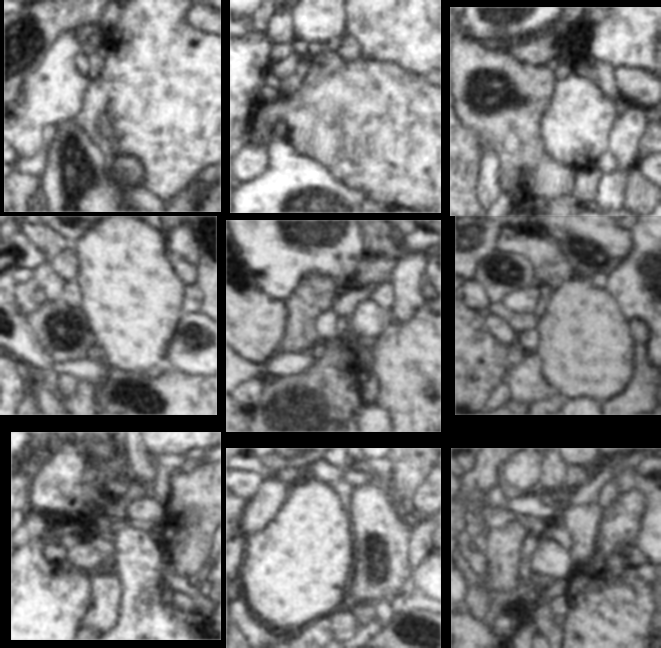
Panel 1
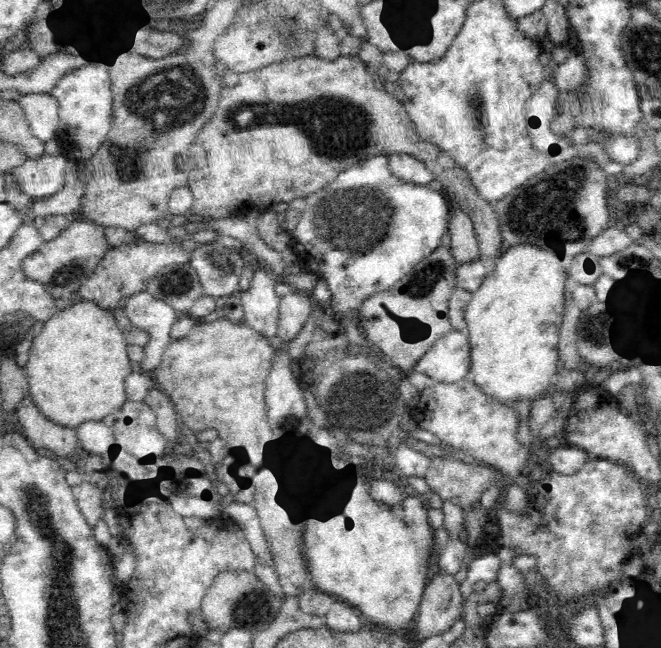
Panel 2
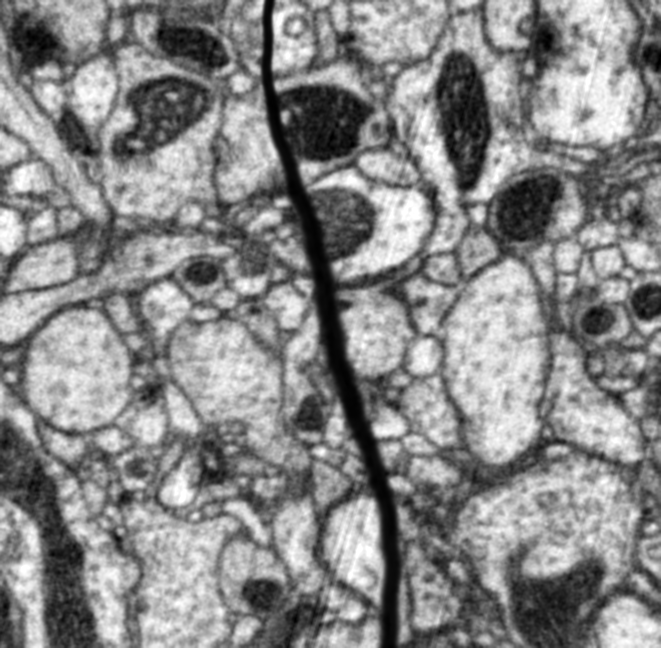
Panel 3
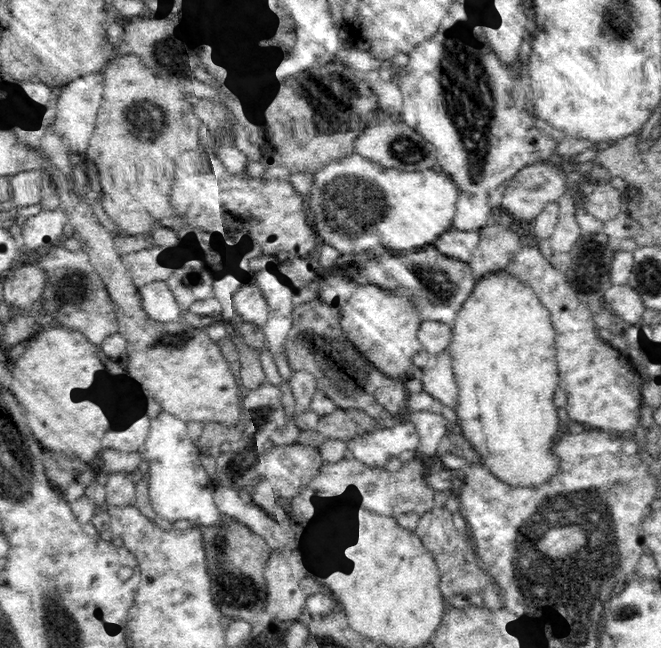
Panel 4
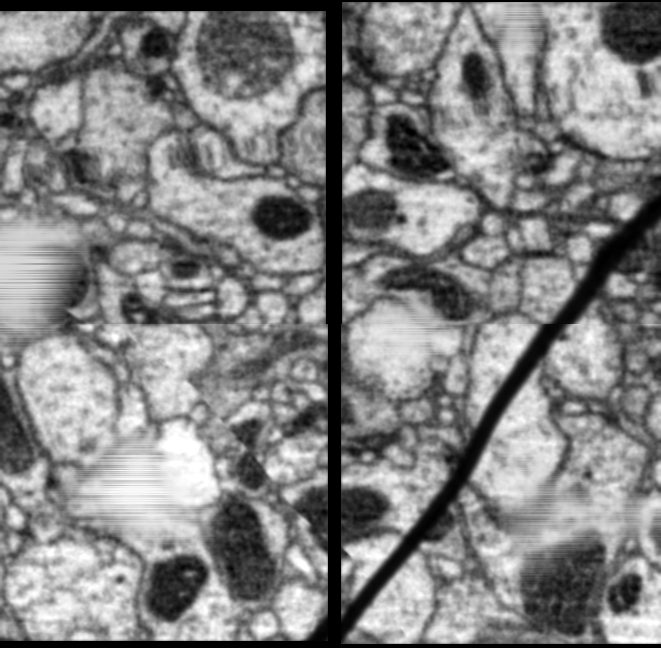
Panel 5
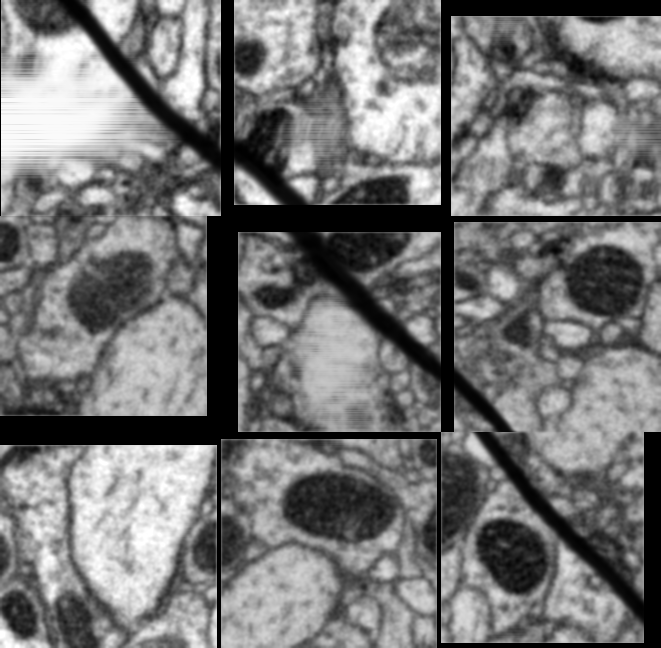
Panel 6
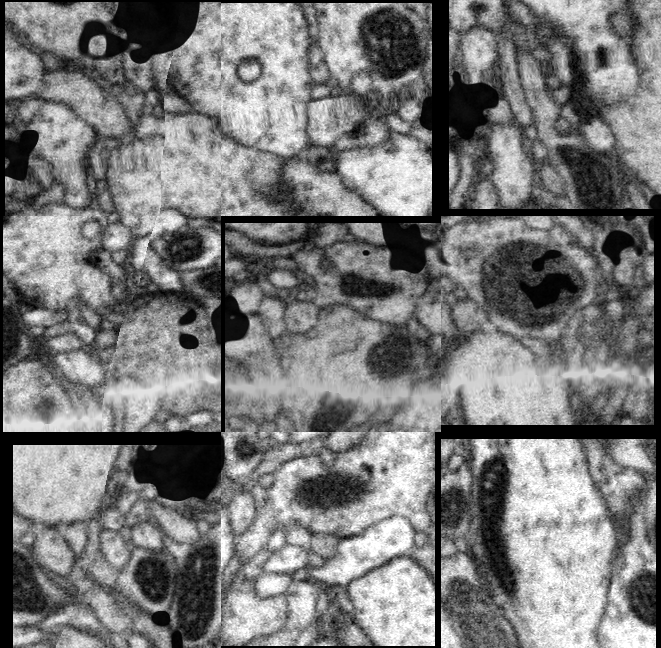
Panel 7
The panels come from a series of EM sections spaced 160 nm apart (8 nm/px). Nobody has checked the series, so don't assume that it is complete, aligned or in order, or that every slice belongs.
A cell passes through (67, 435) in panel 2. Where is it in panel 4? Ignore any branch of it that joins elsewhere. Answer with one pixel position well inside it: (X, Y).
(60, 469)

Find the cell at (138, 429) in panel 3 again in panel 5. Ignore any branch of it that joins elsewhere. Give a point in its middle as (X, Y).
(132, 422)

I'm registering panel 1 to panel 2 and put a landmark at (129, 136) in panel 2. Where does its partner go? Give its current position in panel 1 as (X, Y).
(540, 142)

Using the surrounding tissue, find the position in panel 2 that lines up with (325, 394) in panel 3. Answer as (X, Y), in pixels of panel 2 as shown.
(297, 398)

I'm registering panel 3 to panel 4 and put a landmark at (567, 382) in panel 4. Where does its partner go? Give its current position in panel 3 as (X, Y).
(557, 395)

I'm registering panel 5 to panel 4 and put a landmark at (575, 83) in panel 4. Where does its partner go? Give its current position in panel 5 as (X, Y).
(593, 96)

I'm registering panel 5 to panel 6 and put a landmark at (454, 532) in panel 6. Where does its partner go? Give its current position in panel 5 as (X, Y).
(224, 564)

